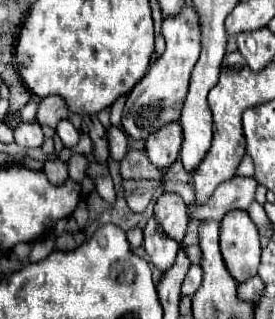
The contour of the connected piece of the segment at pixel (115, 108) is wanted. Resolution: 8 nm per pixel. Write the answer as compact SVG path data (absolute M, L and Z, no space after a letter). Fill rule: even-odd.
M128 94L121 96L112 106L110 114L110 122L113 126L120 126L122 113L127 101Z

